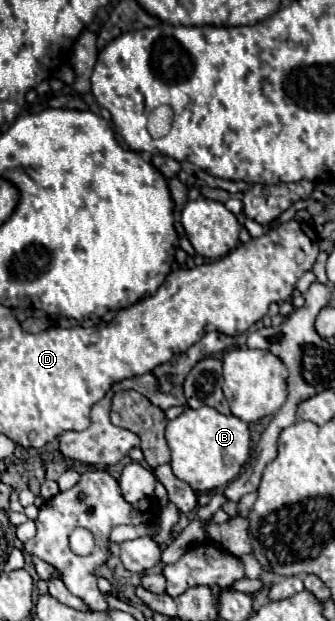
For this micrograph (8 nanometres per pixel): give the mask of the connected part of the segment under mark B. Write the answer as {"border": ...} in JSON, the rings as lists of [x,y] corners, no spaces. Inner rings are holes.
{"border":[[[210,406],[198,410],[188,408],[166,426],[166,440],[172,452],[170,466],[174,476],[184,480],[192,490],[216,490],[232,482],[250,458],[250,430],[248,424],[236,416],[224,416]]]}

